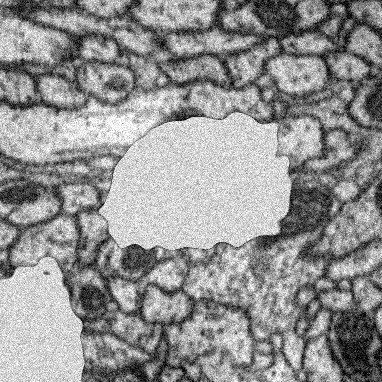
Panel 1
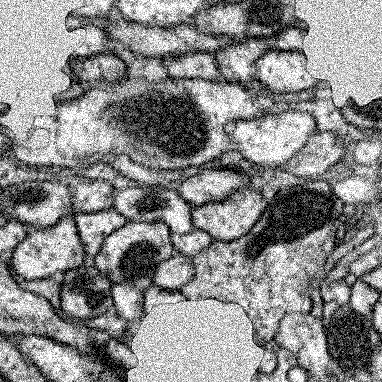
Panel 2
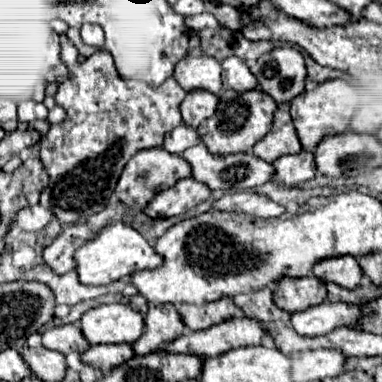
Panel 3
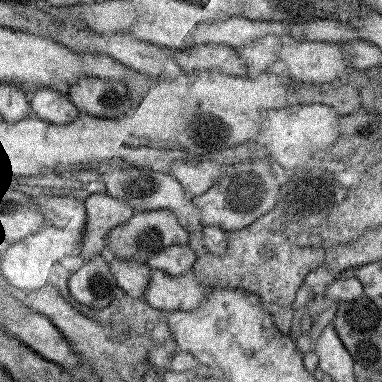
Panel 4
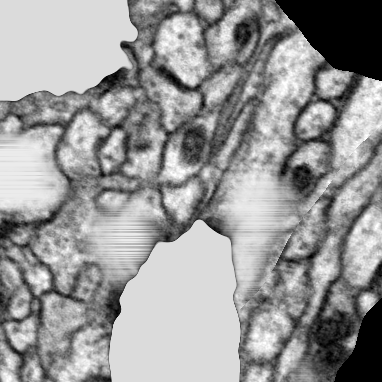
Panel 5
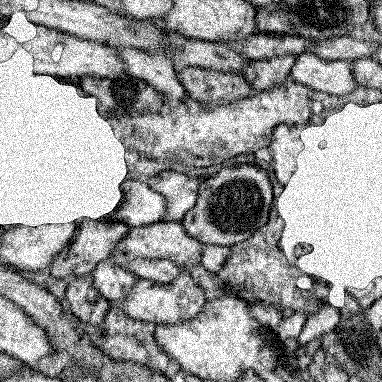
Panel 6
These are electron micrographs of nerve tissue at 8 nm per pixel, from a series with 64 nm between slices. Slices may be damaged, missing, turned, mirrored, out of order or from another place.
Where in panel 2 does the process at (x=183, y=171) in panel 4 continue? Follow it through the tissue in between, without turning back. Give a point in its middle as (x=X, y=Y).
(x=211, y=186)

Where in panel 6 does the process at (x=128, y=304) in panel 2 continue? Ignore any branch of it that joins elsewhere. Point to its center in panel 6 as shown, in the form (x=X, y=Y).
(x=112, y=281)

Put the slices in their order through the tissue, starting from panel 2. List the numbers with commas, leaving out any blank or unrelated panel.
2, 3, 1, 4, 5, 6

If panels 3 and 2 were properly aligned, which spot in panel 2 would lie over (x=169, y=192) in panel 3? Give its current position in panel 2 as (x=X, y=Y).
(x=213, y=194)

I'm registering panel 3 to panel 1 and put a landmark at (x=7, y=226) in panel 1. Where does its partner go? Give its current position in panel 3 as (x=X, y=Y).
(x=367, y=127)

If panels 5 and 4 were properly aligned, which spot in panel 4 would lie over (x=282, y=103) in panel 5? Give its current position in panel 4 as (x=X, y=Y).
(x=49, y=144)

